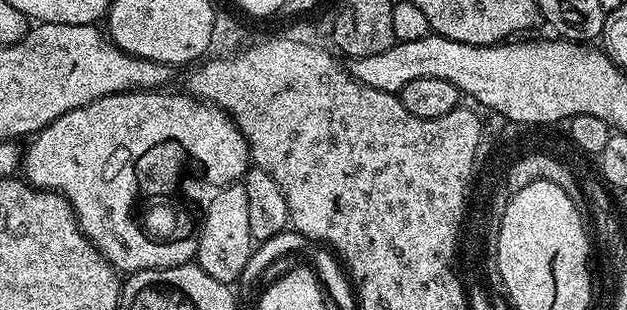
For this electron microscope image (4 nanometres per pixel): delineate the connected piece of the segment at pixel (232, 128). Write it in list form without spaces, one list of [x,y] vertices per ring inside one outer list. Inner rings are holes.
[[[162,90],[157,91],[124,91],[117,95],[106,95],[97,101],[93,101],[89,105],[85,105],[81,109],[73,109],[69,113],[65,113],[38,132],[30,140],[31,144],[26,144],[23,153],[23,162],[21,164],[22,174],[25,176],[26,182],[33,187],[55,191],[58,195],[63,195],[71,202],[71,207],[75,211],[75,219],[79,222],[79,227],[83,230],[83,236],[86,237],[96,247],[100,253],[110,261],[111,266],[120,273],[134,273],[137,271],[152,271],[158,267],[176,267],[182,263],[190,263],[196,258],[197,252],[192,247],[187,247],[187,233],[182,234],[183,243],[177,237],[170,239],[165,243],[150,239],[145,232],[139,228],[140,220],[137,215],[127,215],[127,195],[115,195],[115,191],[103,191],[103,187],[127,187],[127,183],[131,183],[131,163],[135,163],[135,159],[139,159],[139,155],[143,155],[143,151],[155,151],[155,147],[159,147],[159,151],[186,150],[192,155],[198,156],[200,162],[207,163],[207,155],[243,155],[243,146],[247,144],[245,137],[239,131],[239,126],[231,120],[231,116],[226,115],[220,107],[212,107],[209,103],[204,103],[202,99],[194,98],[186,93],[180,95],[163,95]]]

